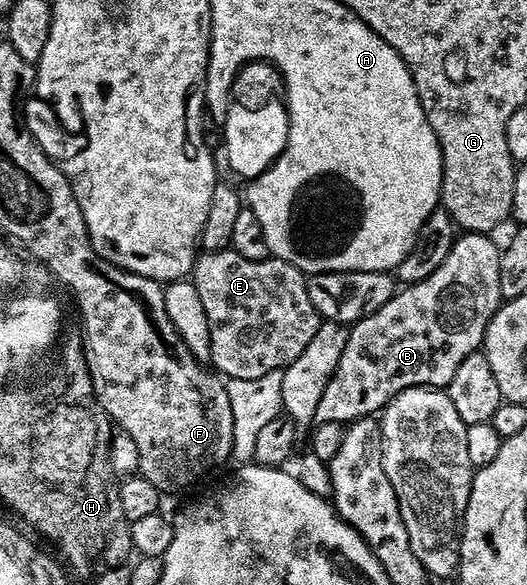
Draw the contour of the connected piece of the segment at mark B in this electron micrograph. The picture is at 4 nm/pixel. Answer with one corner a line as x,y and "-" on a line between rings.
486,234
459,235
454,241
452,250
448,250
448,258
444,258
444,262
440,262
440,267
432,270
432,274
428,274
428,278
424,278
424,282
405,285
401,290
395,291
394,297
388,302
384,302
384,306
380,306
380,310
368,314
368,318
360,318
355,324
349,325
344,342
344,354
340,354
340,362
336,362
336,370
332,374
332,378
328,382
328,386
324,386
324,394
320,394
320,403
316,405
314,424
340,422
345,426
350,421
358,420
362,416
374,416
381,413
382,409
386,407
386,401
390,400
396,393
403,392
406,388
437,388
442,390
452,382
452,374
456,374
456,366
460,366
460,362
464,362
464,358
468,358
468,354
477,352
483,347
488,322
494,317
504,300
500,290
500,258
502,253
499,245
494,245
490,239
491,237

